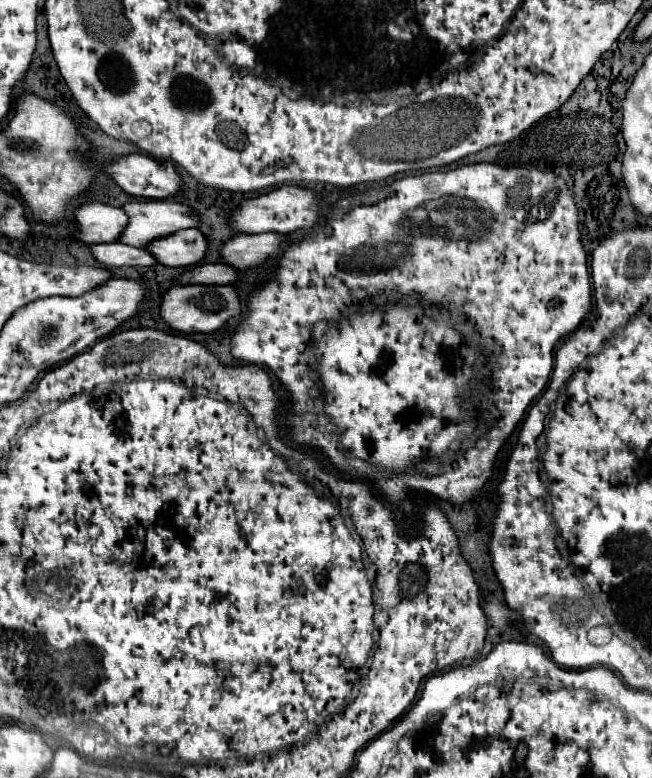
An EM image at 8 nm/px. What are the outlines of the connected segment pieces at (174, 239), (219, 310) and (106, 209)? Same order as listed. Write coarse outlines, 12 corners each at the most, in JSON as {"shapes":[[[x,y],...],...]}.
{"shapes":[[[183,229],[147,249],[161,265],[189,267],[207,255],[199,229]],[[175,285],[161,317],[213,333],[241,311],[231,285]],[[79,205],[75,237],[89,245],[119,241],[123,209]]]}

